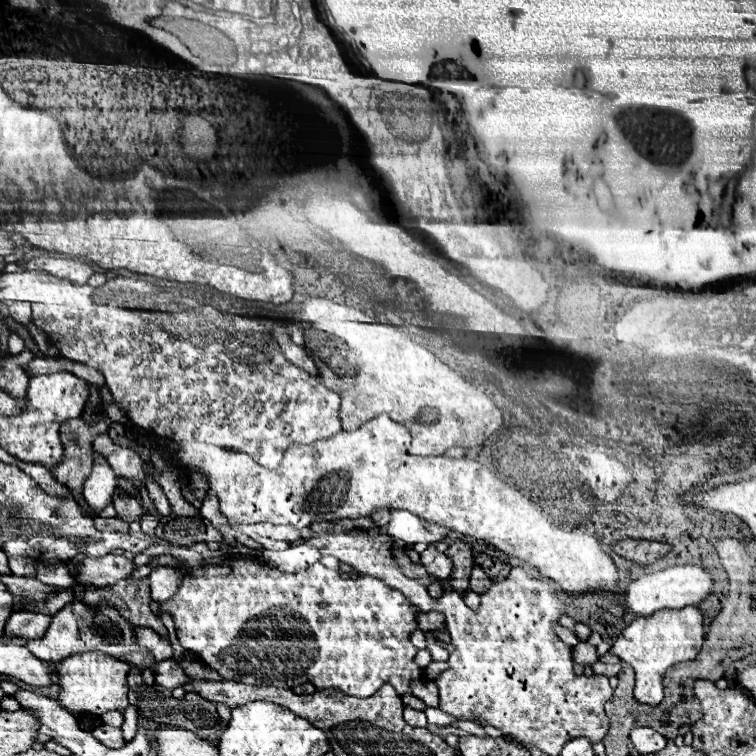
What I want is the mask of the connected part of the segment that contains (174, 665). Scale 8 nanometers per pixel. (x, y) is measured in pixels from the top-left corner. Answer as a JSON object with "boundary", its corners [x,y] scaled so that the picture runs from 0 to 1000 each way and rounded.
{"boundary":[[[235,868],[228,870],[228,873],[209,876],[209,889],[206,889],[204,897],[206,897],[206,902],[209,902],[212,907],[217,907],[217,910],[222,910],[222,913],[230,913],[230,910],[235,910],[235,907],[243,907],[243,905],[249,905],[249,899],[251,899],[251,897],[246,894],[246,889],[241,886]]]}

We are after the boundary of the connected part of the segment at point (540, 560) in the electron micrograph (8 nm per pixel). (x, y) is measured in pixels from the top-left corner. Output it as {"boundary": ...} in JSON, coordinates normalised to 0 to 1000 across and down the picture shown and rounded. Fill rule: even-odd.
{"boundary":[[[500,550],[468,571],[447,571],[439,582],[421,582],[407,590],[386,590],[376,598],[376,606],[365,622],[354,622],[339,614],[328,601],[296,595],[270,585],[238,585],[235,611],[251,622],[265,622],[275,630],[278,653],[288,656],[291,675],[304,690],[357,690],[357,693],[386,693],[399,701],[415,688],[452,688],[452,685],[479,685],[492,683],[505,672],[532,672],[566,688],[571,693],[603,701],[616,712],[643,714],[656,728],[685,738],[690,746],[709,751],[717,765],[741,772],[749,786],[775,786],[775,783],[815,783],[817,754],[810,738],[796,728],[796,720],[765,701],[751,701],[728,690],[725,680],[709,672],[709,667],[696,659],[688,648],[669,640],[661,630],[646,622],[640,614],[622,606],[595,606],[595,603],[545,603],[540,598],[542,571],[513,556],[513,550]]]}

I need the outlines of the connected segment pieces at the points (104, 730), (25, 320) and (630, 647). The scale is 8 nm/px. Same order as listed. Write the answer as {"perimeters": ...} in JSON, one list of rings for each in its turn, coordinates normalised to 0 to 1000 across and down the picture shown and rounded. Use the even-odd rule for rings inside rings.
{"perimeters":[[[[135,958],[122,971],[124,971],[124,976],[130,976],[143,989],[159,989],[159,987],[167,984],[164,976],[161,976],[161,966],[159,963],[151,963],[151,960],[138,960]]],[[[5,399],[13,410],[13,418],[29,429],[29,431],[37,431],[40,423],[42,423],[42,415],[40,415],[40,402],[37,399]]],[[[918,802],[897,804],[897,807],[873,807],[862,815],[844,815],[833,828],[823,833],[812,854],[807,857],[823,876],[833,878],[841,886],[841,910],[839,923],[852,931],[873,931],[878,923],[876,915],[876,894],[881,884],[894,876],[915,873],[931,852],[931,817],[929,810]]]]}

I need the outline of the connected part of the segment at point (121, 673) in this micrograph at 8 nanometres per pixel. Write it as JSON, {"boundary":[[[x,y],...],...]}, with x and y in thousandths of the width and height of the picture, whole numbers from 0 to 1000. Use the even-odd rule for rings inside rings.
{"boundary":[[[111,862],[93,868],[79,878],[79,929],[82,934],[101,944],[101,942],[119,942],[124,947],[135,947],[146,939],[164,942],[169,934],[169,886],[172,878],[156,870],[132,865],[132,862]]]}

